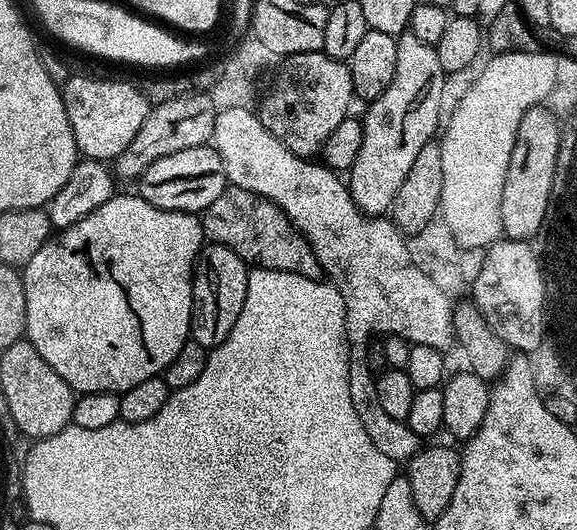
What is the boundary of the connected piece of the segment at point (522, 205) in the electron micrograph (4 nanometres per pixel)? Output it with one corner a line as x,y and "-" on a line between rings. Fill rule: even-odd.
546,104
535,105
521,119
521,127
517,127
517,139
513,143
513,155
509,155
509,171
505,175
505,191
501,195
501,227
502,234
511,233
514,237
526,237
535,231
543,215
544,202
547,197
547,186
553,182
554,164
557,161
557,149
561,121
555,118

